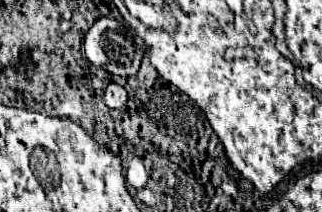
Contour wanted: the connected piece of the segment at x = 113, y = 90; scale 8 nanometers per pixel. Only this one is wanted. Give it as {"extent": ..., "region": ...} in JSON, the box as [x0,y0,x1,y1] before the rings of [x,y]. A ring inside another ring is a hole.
{"extent":[104,83,128,109],"region":[[[110,83],[110,85],[106,87],[106,91],[104,91],[104,103],[106,103],[108,107],[120,109],[120,107],[126,105],[126,101],[128,101],[128,93],[126,93],[126,89],[124,89],[122,85]]]}

